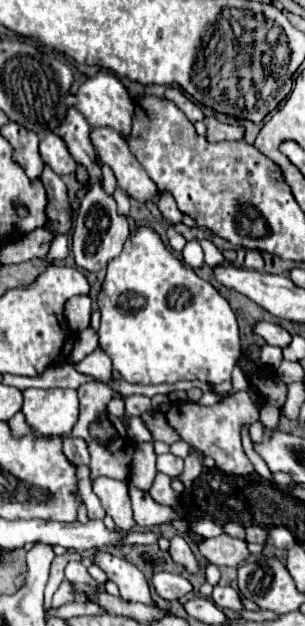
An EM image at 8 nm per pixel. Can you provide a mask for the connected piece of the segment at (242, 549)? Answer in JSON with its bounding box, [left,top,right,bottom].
[198,534,250,568]

